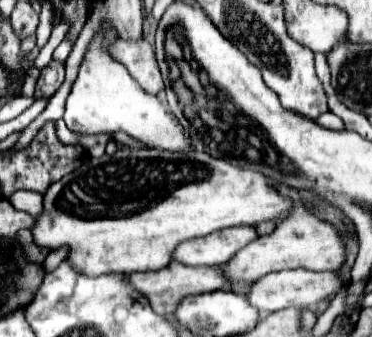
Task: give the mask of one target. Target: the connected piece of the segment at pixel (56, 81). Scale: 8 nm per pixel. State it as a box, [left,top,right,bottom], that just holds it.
[36,59,64,99]

